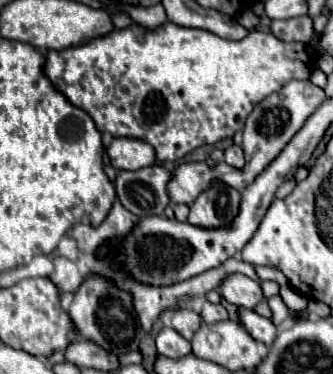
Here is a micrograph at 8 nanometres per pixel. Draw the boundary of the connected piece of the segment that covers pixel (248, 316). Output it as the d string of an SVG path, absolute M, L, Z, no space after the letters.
M239 309L241 313L241 323L243 327L249 331L249 335L261 343L265 343L267 347L271 347L273 339L275 339L275 325L271 323L271 319L259 317L257 313L253 313L251 309Z

